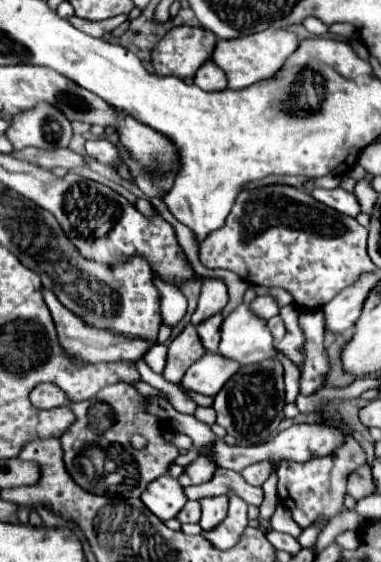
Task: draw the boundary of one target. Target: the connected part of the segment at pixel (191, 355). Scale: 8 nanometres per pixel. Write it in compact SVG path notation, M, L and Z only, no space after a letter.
M188 323L184 331L168 345L168 363L164 369L164 379L170 383L180 383L182 375L186 373L186 367L190 367L194 361L198 361L206 349L202 349L202 343L198 339L196 327Z

